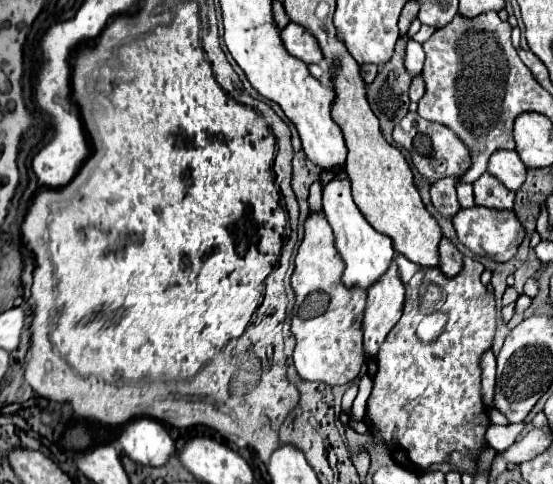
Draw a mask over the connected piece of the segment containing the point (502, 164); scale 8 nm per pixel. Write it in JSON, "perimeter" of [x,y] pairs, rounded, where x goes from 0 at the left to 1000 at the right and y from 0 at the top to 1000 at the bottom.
{"perimeter":[[[897,312],[882,337],[882,357],[904,370],[922,395],[937,395],[944,386],[944,378],[951,374],[951,353],[955,349],[940,333],[933,312]]]}

